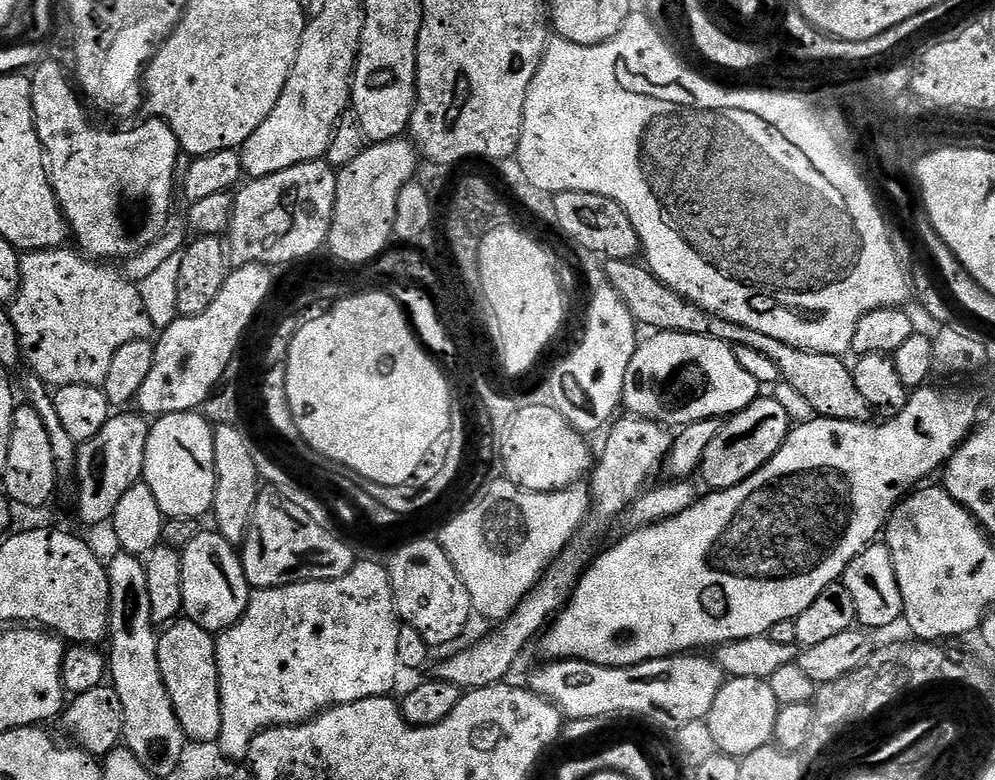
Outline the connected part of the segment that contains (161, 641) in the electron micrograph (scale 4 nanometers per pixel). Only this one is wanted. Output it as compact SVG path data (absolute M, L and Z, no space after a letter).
M180 618L169 623L159 633L156 645L158 670L162 670L164 685L178 718L178 726L182 726L185 737L198 743L219 741L222 730L222 702L216 661L216 636L202 630L202 626L198 626L193 620Z

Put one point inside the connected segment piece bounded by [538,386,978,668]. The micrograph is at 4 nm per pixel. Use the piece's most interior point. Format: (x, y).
(735, 563)

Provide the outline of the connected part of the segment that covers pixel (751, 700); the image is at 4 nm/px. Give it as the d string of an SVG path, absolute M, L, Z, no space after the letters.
M758 678L729 679L722 690L718 690L718 698L714 698L714 706L707 719L716 751L727 756L750 758L754 750L769 747L773 743L774 722L781 707L768 681Z

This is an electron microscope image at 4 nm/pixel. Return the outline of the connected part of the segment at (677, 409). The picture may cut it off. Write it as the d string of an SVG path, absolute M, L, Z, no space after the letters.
M653 331L649 340L641 339L634 350L634 358L630 358L630 367L626 370L626 382L624 383L624 399L622 408L627 415L637 416L642 420L652 420L656 424L665 426L683 426L685 424L693 424L694 422L702 422L703 420L714 420L717 418L727 418L736 415L737 412L746 410L746 406L750 406L761 395L762 386L748 371L742 370L742 366L738 366L738 358L734 351L733 345L722 342L718 338L710 338L709 336L699 336L698 334L682 334L681 332L657 332Z

